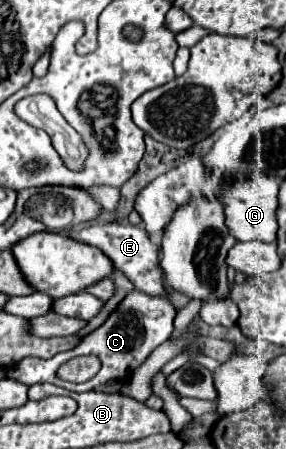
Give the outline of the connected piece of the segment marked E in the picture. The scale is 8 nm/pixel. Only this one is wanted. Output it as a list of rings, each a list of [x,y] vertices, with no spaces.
[[[95,223],[91,227],[83,227],[79,233],[71,233],[77,241],[83,241],[87,245],[93,245],[101,249],[113,263],[115,269],[123,271],[125,277],[135,285],[137,291],[143,291],[153,297],[165,297],[169,299],[169,291],[165,291],[165,275],[161,271],[161,261],[159,261],[159,251],[161,245],[151,241],[151,235],[143,227],[135,227],[129,223]]]

